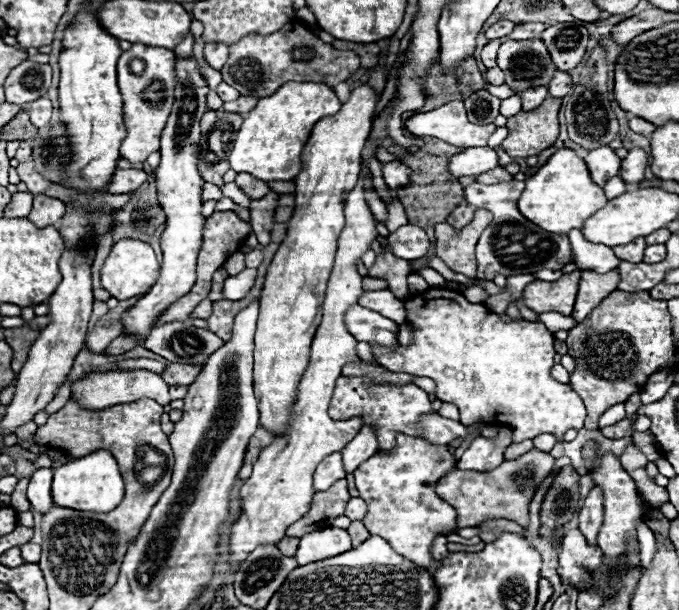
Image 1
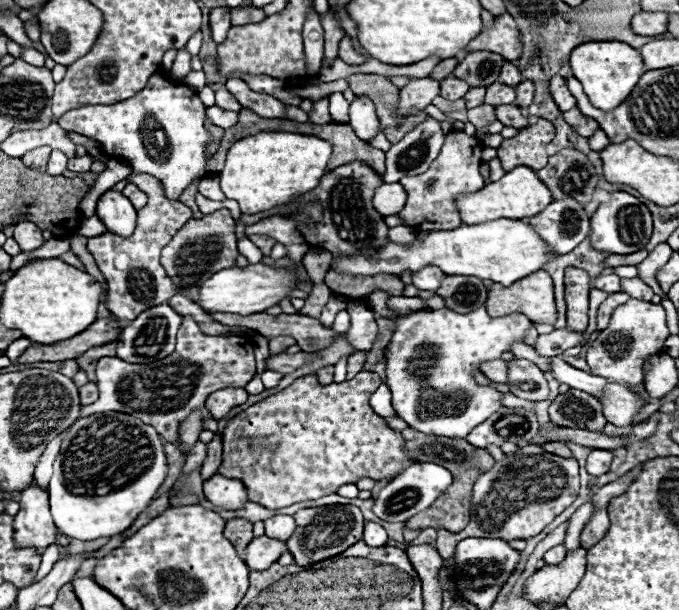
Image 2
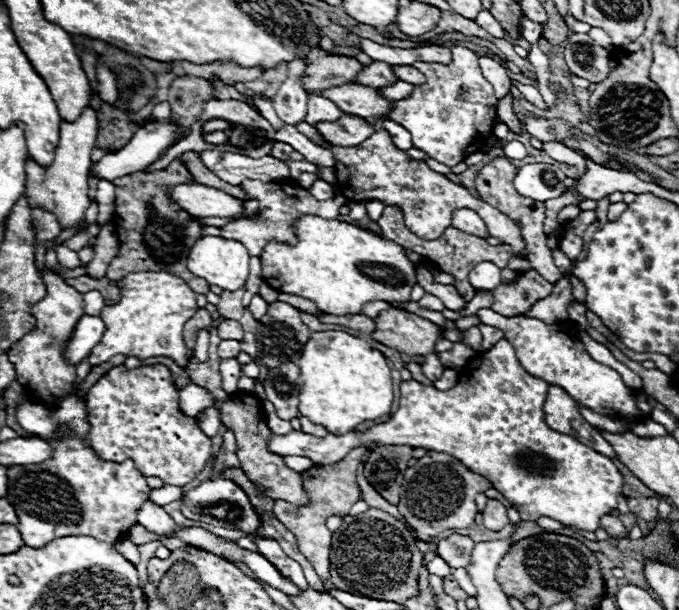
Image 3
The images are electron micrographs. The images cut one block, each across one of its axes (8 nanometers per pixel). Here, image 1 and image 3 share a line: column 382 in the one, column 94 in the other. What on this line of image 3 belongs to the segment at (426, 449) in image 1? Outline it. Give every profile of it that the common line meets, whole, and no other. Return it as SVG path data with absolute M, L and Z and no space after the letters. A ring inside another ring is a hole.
M60 424L56 430L56 438L46 440L52 448L52 456L40 464L30 466L10 466L8 468L8 494L6 498L14 504L18 516L18 530L26 546L42 548L60 536L94 536L96 540L114 544L124 538L124 534L136 524L138 506L148 500L150 488L146 478L136 470L132 460L122 464L106 462L96 456L96 452L76 434L70 432L66 424Z

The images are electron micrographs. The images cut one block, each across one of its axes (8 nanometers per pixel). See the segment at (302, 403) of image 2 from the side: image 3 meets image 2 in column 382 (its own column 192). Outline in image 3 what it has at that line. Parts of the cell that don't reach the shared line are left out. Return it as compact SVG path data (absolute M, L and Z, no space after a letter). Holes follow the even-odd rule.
M156 364L156 366L144 366L144 368L134 368L126 370L124 366L116 366L108 370L86 394L84 398L86 404L86 414L90 422L90 432L88 432L88 442L92 450L108 462L124 462L132 458L136 462L136 468L142 472L142 476L158 476L164 484L172 486L184 486L196 474L204 468L208 456L210 456L210 438L202 434L202 430L196 426L194 418L184 416L178 410L178 390L172 388L170 382L170 372L166 366Z

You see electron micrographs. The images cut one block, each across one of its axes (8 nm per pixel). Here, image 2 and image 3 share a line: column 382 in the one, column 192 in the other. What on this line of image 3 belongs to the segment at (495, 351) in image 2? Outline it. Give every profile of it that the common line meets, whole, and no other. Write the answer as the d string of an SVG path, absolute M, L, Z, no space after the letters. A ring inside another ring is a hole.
M134 272L118 280L118 288L120 288L120 302L114 306L106 306L100 314L106 330L102 340L90 354L90 364L98 366L116 354L134 356L140 360L166 356L186 370L190 364L190 356L182 330L184 324L198 310L196 294L190 290L190 286L172 274Z

